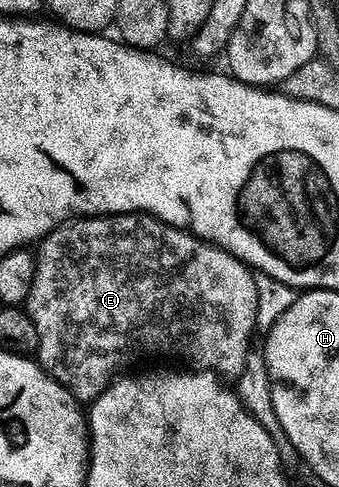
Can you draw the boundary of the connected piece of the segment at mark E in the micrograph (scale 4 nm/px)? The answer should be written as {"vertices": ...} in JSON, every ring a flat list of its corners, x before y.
{"vertices":[[148,213,74,217,66,222,58,223,44,239,40,240,39,246,43,249,43,253,35,253,34,279,27,298,27,310,30,317,35,321,35,329,39,333,35,359,56,383,63,384,77,398,78,404,88,405,92,403,105,390,107,380,114,374,112,371,132,351,137,351,140,347,149,349,154,345,159,345,159,337,161,337,161,343,167,341,167,349,183,351,186,360,195,357,195,365,199,361,203,361,203,369,208,369,218,376,232,375,232,377,237,377,241,373,245,358,251,350,249,338,252,337,253,331,255,332,257,327,257,290,255,289,254,272,229,251,224,251,216,243,207,243,205,240,197,238,188,229,173,227,169,223,164,223,156,215]]}

